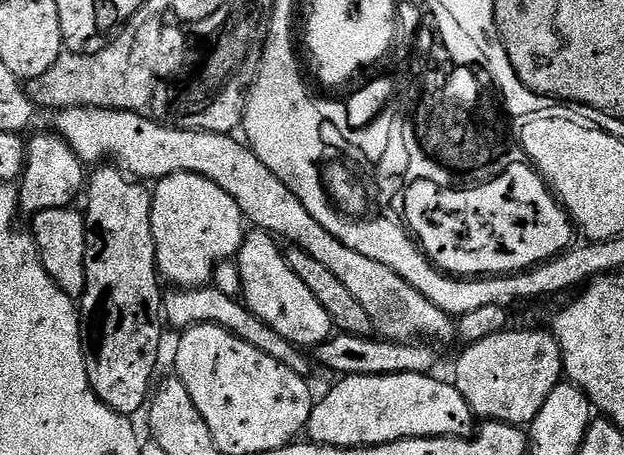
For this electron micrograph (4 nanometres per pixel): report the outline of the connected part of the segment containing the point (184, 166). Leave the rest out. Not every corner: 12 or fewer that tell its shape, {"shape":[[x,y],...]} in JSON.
{"shape":[[111,108],[55,111],[86,166],[191,172],[328,266],[379,337],[439,342],[440,310],[332,238],[241,139]]}

